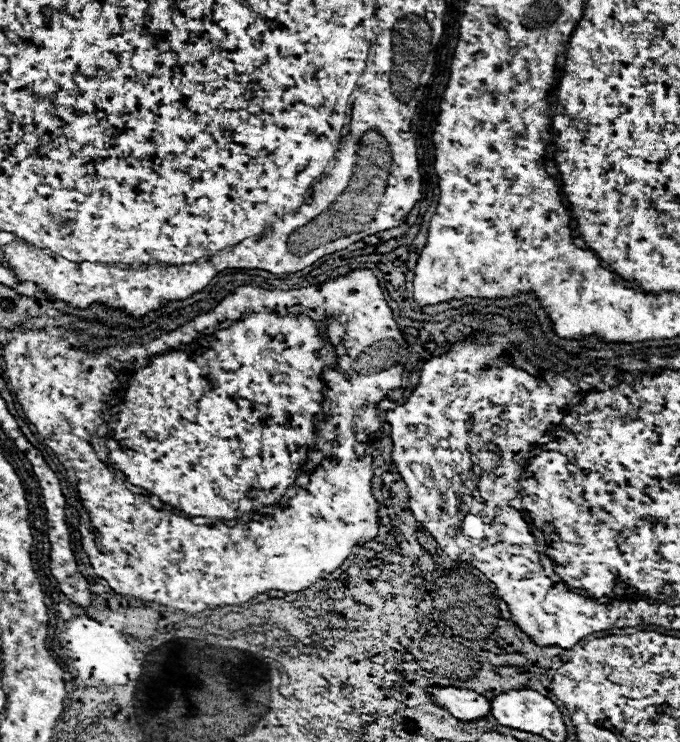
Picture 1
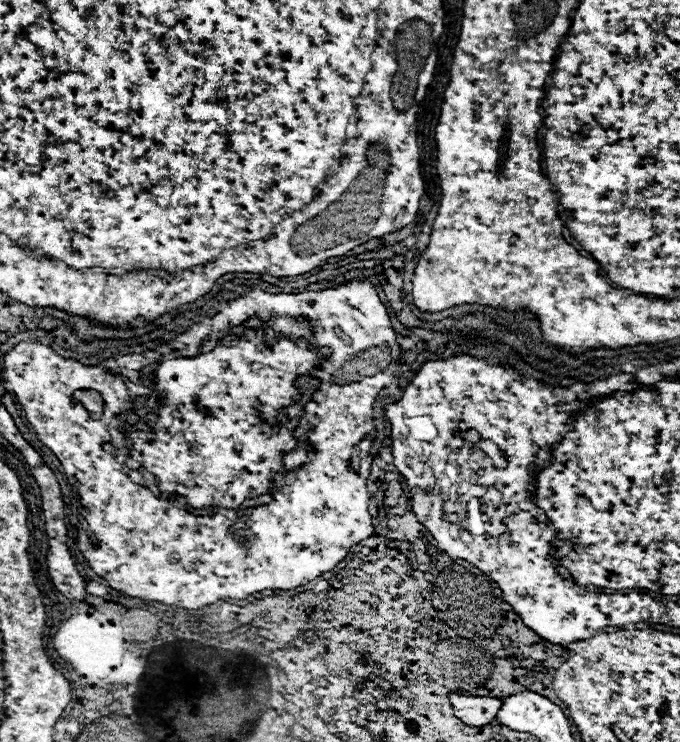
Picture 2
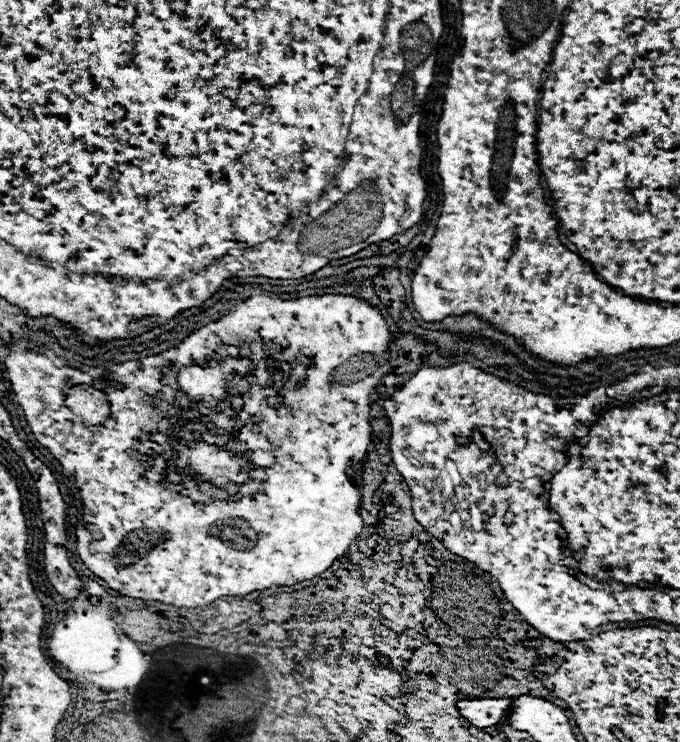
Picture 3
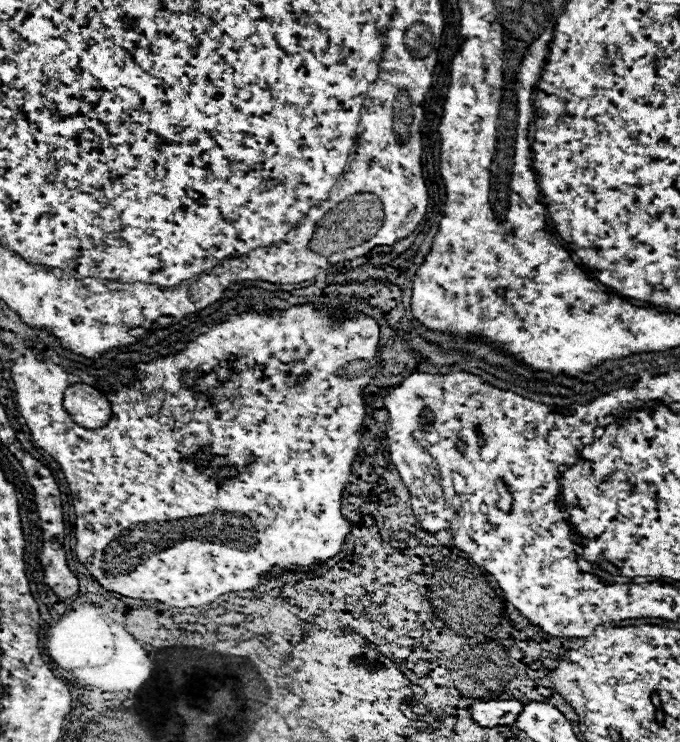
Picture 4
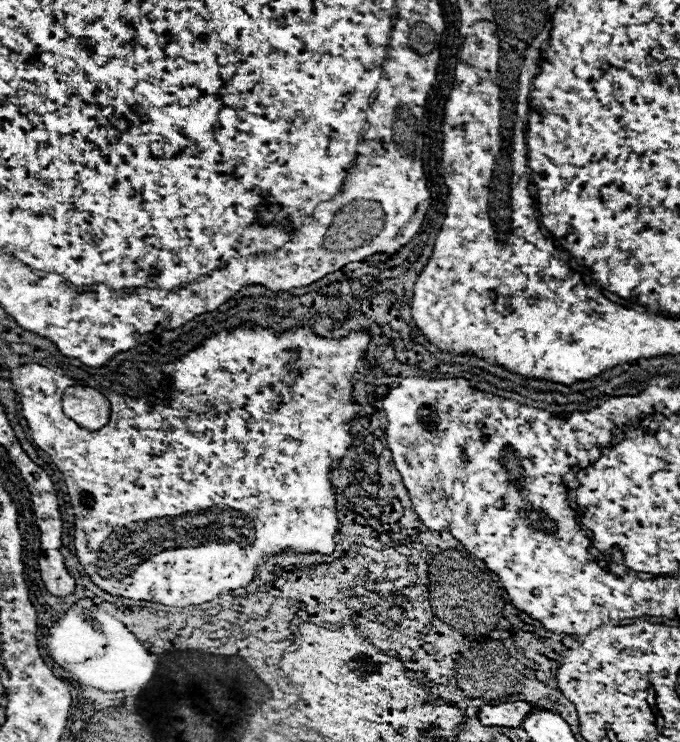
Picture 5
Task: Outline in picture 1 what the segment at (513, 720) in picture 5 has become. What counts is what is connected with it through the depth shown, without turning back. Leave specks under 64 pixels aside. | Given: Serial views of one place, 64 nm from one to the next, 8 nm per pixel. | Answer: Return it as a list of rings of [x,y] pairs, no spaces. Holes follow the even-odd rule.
[[[446,686],[446,688],[434,688],[430,694],[438,704],[448,708],[452,716],[456,716],[462,722],[476,722],[486,718],[492,712],[492,706],[490,706],[492,702],[472,690]]]

